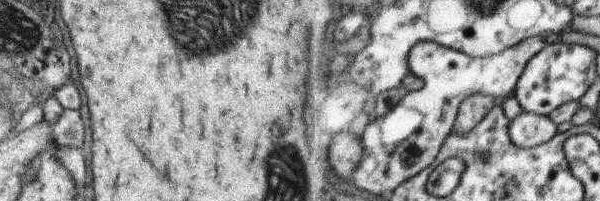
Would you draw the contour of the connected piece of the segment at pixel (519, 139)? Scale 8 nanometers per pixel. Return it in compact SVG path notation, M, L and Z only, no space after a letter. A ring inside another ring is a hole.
M524 111L510 123L510 134L516 146L533 149L551 141L559 127L551 116Z

